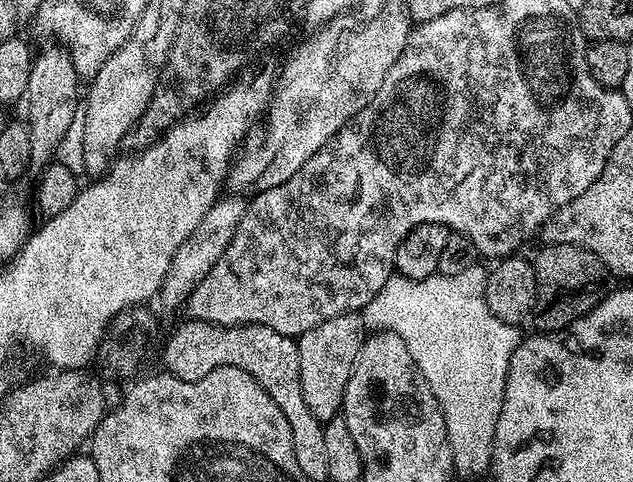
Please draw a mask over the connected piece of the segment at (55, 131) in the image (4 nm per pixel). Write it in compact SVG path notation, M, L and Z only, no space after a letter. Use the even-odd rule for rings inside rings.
M66 50L51 52L48 56L36 55L32 59L29 82L22 94L22 99L27 100L25 123L31 132L32 165L46 165L56 155L60 141L77 117L74 96L81 83L80 78L71 60L71 53Z

